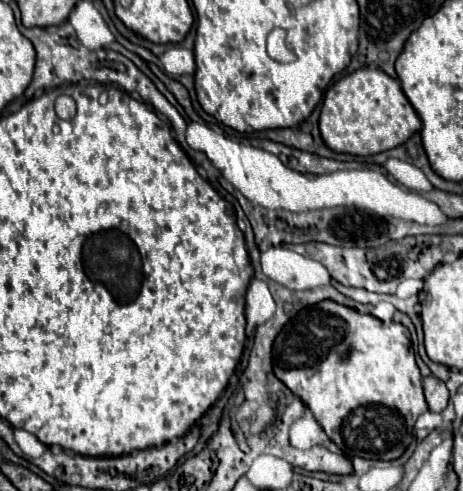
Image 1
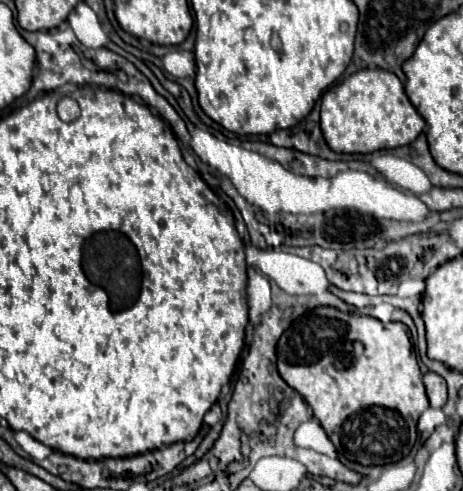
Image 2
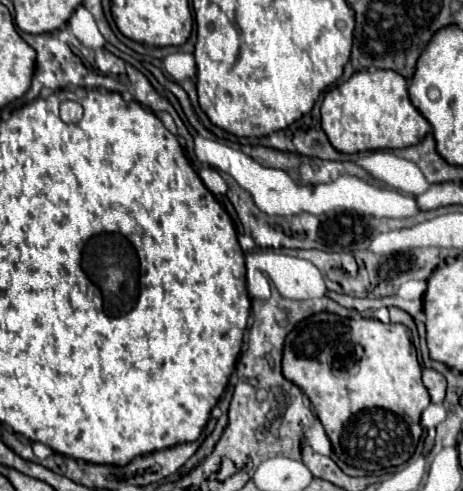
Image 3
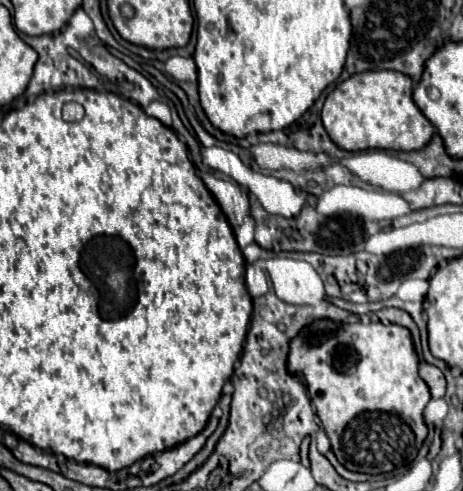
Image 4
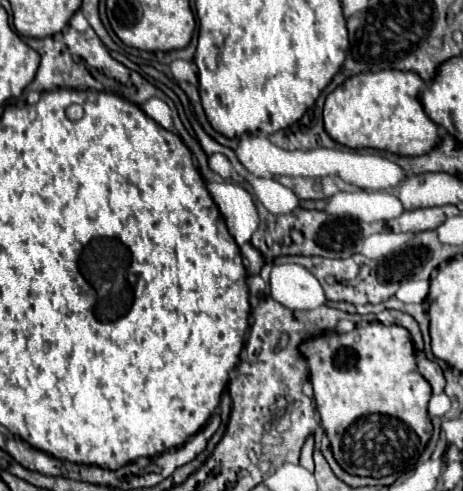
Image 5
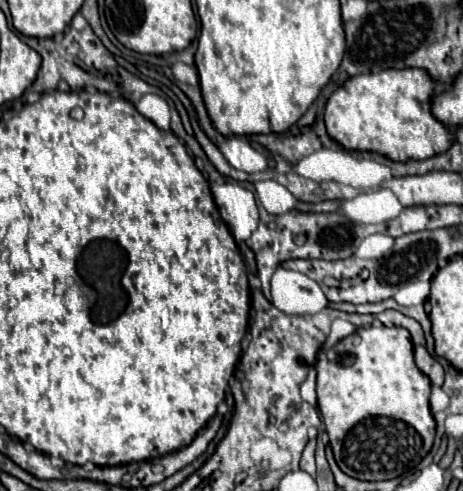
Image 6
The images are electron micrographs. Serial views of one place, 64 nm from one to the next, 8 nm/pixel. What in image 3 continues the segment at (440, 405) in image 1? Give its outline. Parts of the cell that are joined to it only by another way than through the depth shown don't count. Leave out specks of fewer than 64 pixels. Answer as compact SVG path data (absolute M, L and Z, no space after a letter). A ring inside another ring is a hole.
M424 368L422 370L422 382L428 388L430 400L434 404L440 404L444 400L444 396L446 396L446 378L440 372L436 372L436 370Z

